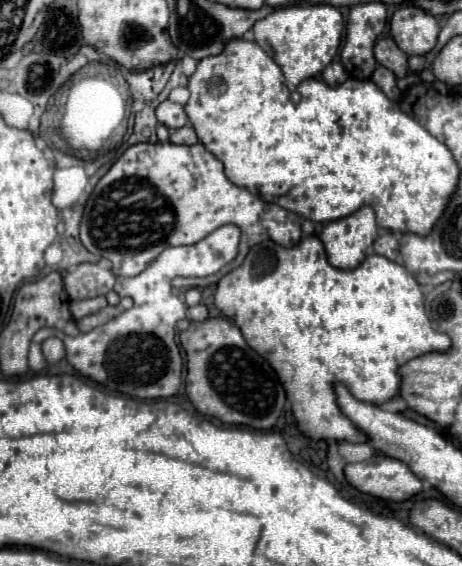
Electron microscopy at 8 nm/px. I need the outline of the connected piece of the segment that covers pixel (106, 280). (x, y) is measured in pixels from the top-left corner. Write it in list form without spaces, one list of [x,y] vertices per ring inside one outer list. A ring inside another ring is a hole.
[[[80,263],[64,273],[64,289],[72,301],[106,295],[114,287],[114,273],[96,263]]]

